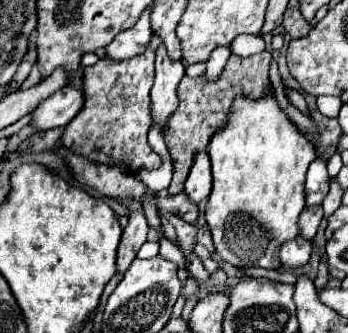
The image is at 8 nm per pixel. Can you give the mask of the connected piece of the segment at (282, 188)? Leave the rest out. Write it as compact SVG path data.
M269 85L269 89L259 97L259 99L251 99L249 95L237 95L229 107L229 115L227 115L227 121L223 127L219 127L213 137L211 137L211 143L209 143L209 157L211 157L211 167L213 167L213 191L207 199L207 209L205 209L205 217L207 217L207 223L209 223L209 229L211 229L211 235L213 235L213 241L215 241L215 249L217 253L221 255L221 259L229 261L231 265L235 267L263 267L263 269L277 269L281 263L279 263L279 247L283 241L289 241L289 239L295 239L299 237L299 215L305 207L305 191L303 191L303 183L305 183L305 173L307 173L307 167L311 161L317 159L317 151L313 147L313 143L297 129L297 125L287 117L287 113L281 109L279 101L277 101L277 91L273 85Z

